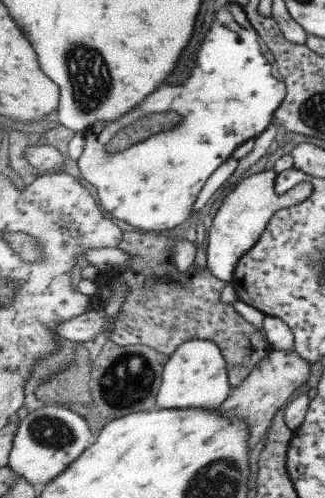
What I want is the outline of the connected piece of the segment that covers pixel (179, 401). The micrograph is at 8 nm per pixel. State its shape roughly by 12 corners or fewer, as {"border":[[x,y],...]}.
{"border":[[210,339],[184,343],[166,363],[160,409],[220,410],[227,361]]}

